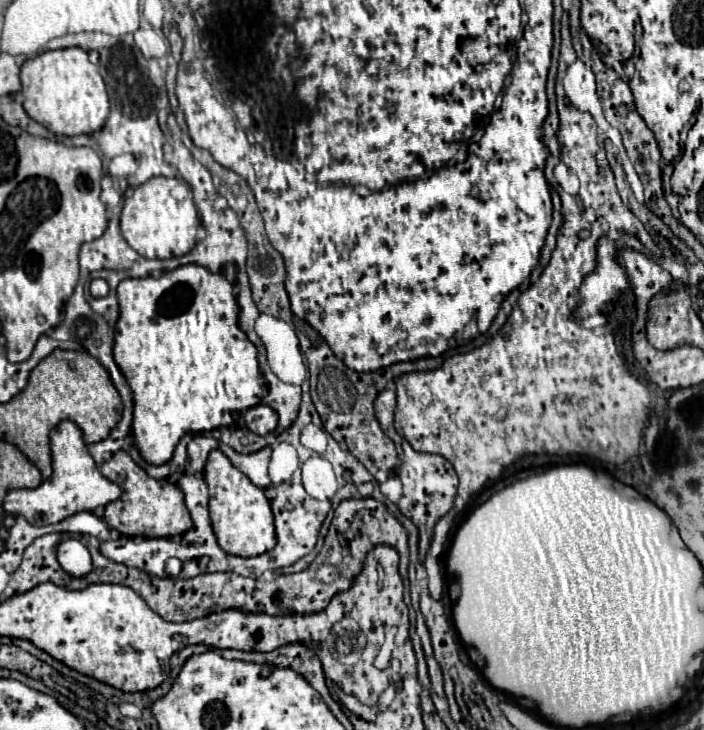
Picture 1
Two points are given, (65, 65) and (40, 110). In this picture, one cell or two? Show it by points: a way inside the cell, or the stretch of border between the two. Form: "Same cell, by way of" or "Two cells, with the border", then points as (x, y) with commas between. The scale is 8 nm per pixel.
Same cell, by way of (56, 88)

